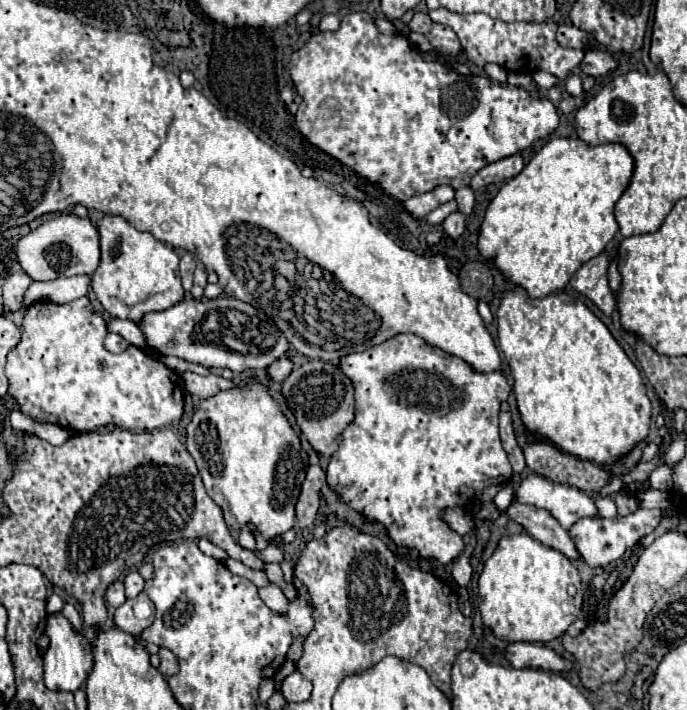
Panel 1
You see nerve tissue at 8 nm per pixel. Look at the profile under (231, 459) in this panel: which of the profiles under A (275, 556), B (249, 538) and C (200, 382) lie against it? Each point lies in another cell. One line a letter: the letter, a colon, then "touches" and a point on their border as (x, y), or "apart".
A: touches (266, 547)
B: touches (255, 532)
C: touches (217, 392)

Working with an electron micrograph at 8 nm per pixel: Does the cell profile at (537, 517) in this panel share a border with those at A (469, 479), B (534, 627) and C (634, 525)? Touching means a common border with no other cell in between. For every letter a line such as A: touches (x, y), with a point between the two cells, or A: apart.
A: apart
B: touches (550, 546)
C: touches (573, 543)

